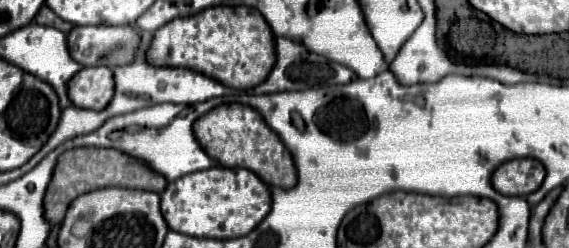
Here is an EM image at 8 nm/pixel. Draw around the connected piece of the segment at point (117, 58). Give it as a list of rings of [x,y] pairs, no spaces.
[[[74,26],[68,34],[68,50],[82,66],[116,66],[132,64],[140,46],[140,30],[136,26]]]

